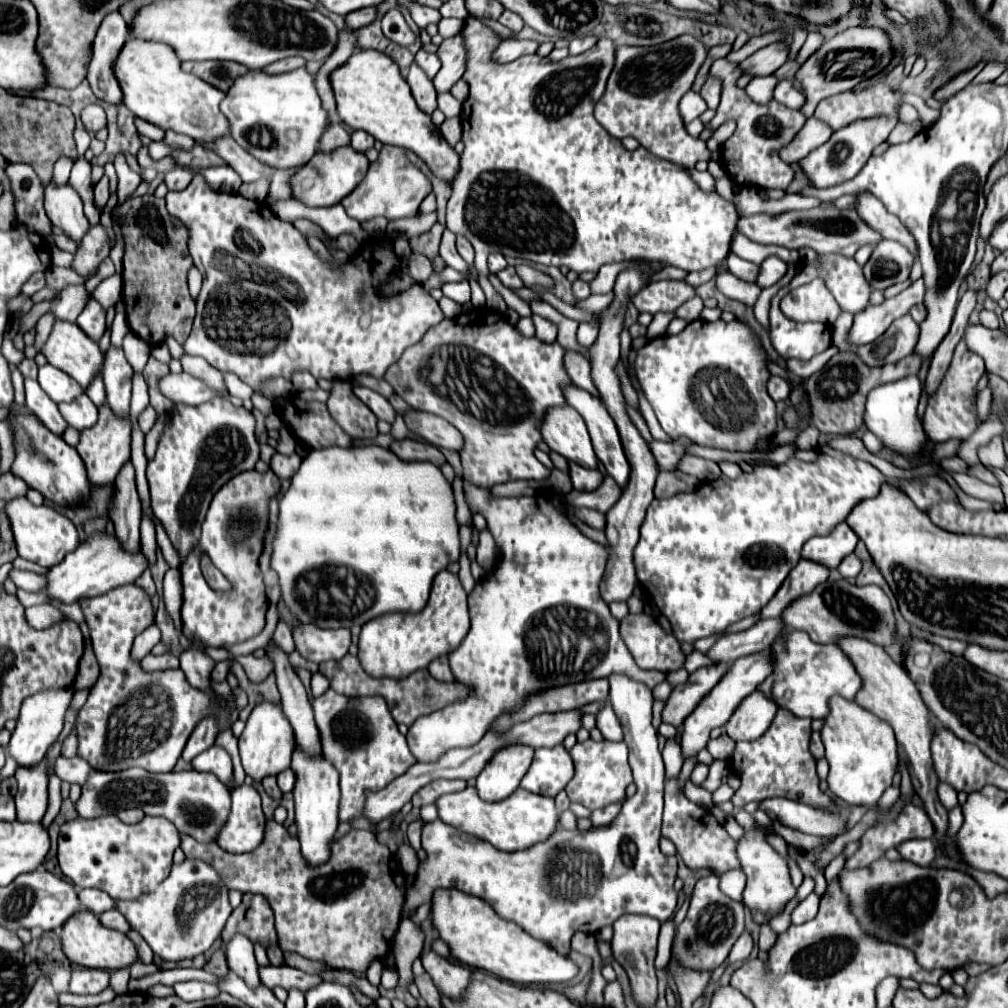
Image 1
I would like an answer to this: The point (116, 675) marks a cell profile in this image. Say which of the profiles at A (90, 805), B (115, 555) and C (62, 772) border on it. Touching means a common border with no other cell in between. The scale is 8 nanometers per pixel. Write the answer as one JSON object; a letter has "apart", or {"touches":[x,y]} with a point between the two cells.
{"A":{"touches":[131,768]},"B":{"touches":[106,592]},"C":{"touches":[85,761]}}

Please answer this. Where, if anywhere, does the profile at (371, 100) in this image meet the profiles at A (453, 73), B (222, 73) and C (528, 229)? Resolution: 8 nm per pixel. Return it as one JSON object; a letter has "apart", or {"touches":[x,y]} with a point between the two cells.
{"A":"apart","B":"apart","C":{"touches":[459,169]}}

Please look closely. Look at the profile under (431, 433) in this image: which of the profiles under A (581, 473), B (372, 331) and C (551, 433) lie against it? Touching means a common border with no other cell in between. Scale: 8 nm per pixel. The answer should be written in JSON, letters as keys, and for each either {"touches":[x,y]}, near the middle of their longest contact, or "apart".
{"A":"apart","B":"apart","C":"apart"}

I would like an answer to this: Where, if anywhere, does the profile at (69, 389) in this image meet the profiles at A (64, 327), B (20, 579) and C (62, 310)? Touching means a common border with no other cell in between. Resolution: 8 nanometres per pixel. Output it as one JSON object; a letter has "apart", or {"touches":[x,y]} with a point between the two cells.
{"A":{"touches":[66,374]},"B":"apart","C":"apart"}

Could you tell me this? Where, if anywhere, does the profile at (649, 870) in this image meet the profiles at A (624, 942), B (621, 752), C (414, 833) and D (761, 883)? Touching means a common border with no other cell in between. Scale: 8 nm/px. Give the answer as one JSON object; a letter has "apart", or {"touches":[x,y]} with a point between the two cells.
{"A":{"touches":[638,914]},"B":{"touches":[628,761]},"C":{"touches":[420,835]},"D":"apart"}

